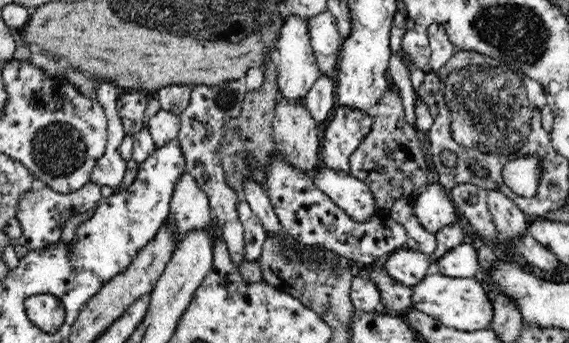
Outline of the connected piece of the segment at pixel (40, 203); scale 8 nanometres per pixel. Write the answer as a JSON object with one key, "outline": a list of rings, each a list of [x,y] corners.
{"outline":[[[88,182],[84,187],[70,193],[58,193],[48,186],[36,191],[30,189],[30,191],[22,193],[22,197],[18,201],[18,211],[16,211],[16,218],[22,228],[18,238],[19,244],[34,251],[57,243],[62,229],[70,217],[80,215],[80,213],[88,213],[88,211],[94,212],[94,209],[102,203],[103,196],[100,187],[101,185],[94,182]]]}

